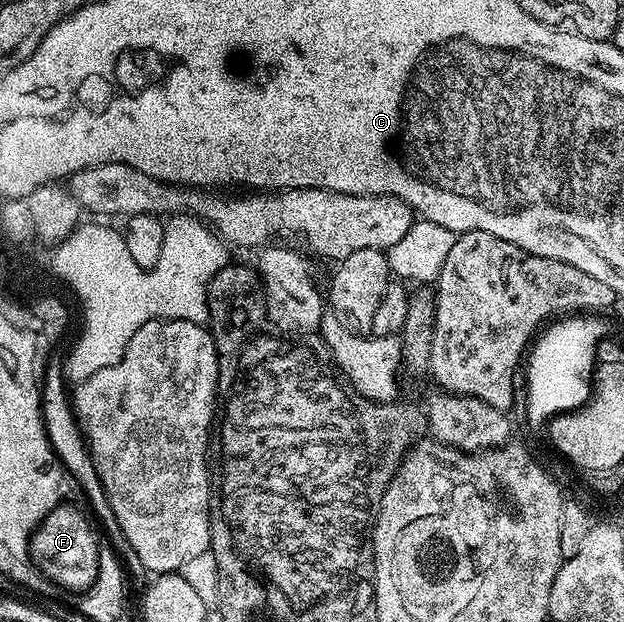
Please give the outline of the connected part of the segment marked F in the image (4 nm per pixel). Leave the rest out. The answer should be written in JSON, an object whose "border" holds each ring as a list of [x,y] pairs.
{"border":[[[60,504],[46,516],[32,533],[31,542],[28,545],[30,560],[46,578],[53,577],[58,588],[61,589],[67,585],[85,587],[93,579],[101,546],[100,540],[97,541],[97,535],[84,513],[67,504]]]}

